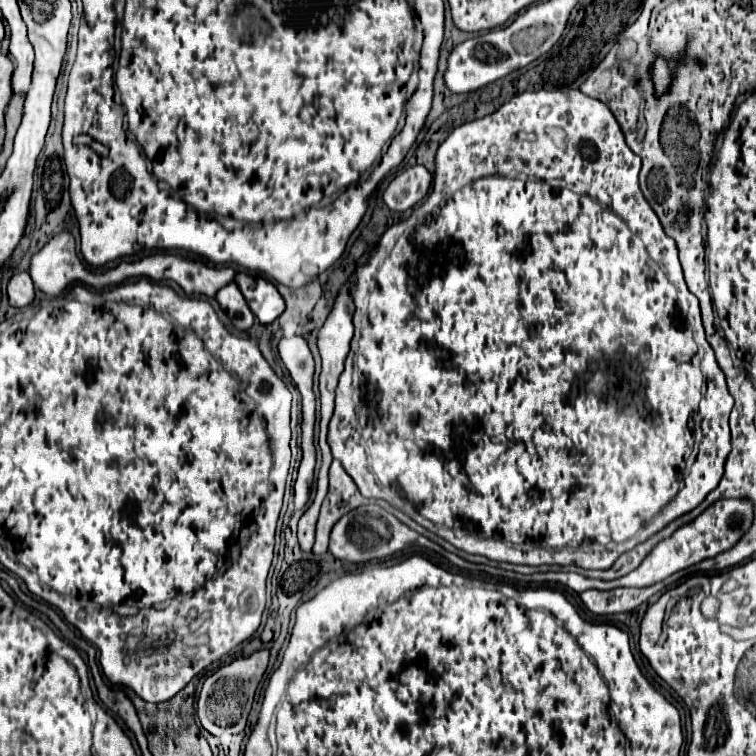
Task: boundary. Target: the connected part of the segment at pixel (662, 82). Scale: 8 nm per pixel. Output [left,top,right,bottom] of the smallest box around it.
[651,59,671,93]

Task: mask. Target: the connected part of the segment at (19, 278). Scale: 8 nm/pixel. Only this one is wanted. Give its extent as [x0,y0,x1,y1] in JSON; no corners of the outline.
[7,273,35,309]

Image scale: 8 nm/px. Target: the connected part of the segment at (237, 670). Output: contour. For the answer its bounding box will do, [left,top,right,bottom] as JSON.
[197,649,269,737]

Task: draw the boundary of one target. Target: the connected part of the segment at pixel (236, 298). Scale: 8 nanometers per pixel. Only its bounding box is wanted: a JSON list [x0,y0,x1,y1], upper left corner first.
[217,283,255,331]

